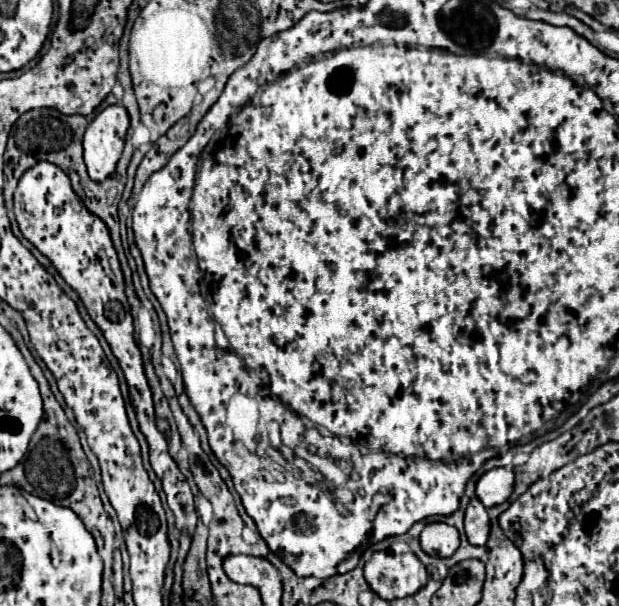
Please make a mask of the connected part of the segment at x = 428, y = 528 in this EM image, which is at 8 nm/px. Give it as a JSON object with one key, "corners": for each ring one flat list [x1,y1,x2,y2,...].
{"corners":[[444,522,426,524,420,532,420,544,422,550,430,556,452,556,460,546,458,530]]}

